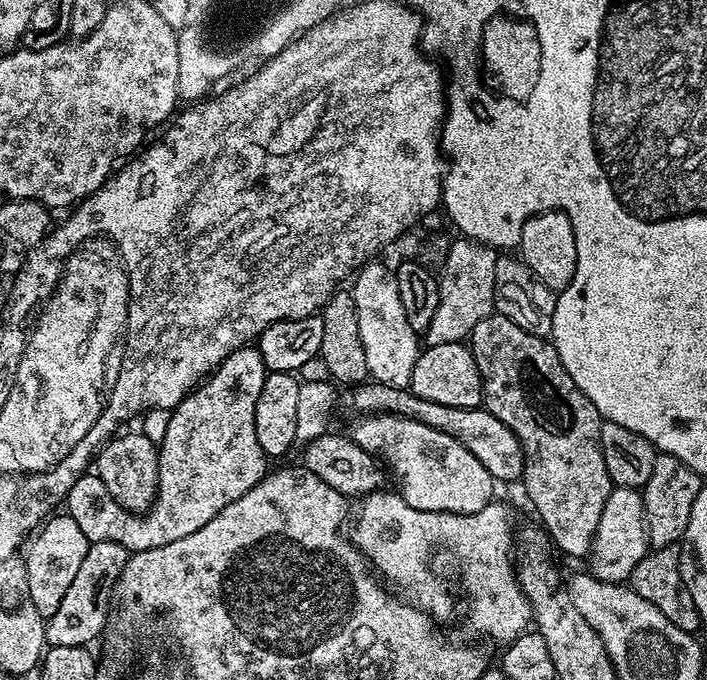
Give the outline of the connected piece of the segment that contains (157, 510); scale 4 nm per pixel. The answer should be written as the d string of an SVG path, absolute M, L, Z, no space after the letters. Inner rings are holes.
M259 347L239 348L228 355L203 383L193 388L181 404L171 409L164 438L158 444L156 498L143 514L119 505L97 475L80 476L68 491L66 512L74 518L74 522L78 522L89 542L118 542L118 546L125 548L129 554L154 550L154 546L166 546L170 542L178 542L178 538L186 538L186 534L194 534L226 505L252 489L266 474L266 457L262 446L258 446L258 434L254 434L254 406L258 402L258 394L262 394L265 375Z

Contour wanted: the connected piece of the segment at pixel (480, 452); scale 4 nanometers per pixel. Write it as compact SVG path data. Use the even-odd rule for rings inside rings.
M364 382L355 389L352 396L352 404L360 414L379 414L388 412L392 416L405 416L411 420L422 422L434 430L442 430L442 434L450 434L454 442L466 446L482 466L486 466L493 481L516 480L524 475L524 451L514 438L510 426L506 422L498 422L494 414L481 406L478 408L463 408L462 406L441 406L438 402L426 402L424 398L418 398L411 390L398 386L386 386L375 382Z

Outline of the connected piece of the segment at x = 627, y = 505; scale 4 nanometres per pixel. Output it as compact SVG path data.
M613 487L606 506L602 506L602 518L592 539L592 550L586 557L591 575L611 584L619 584L631 577L634 566L650 551L648 523L644 517L644 497L635 488Z

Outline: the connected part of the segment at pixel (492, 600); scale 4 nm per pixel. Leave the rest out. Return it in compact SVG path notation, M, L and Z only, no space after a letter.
M388 491L372 492L359 501L360 509L354 512L356 525L350 531L352 543L363 552L364 559L370 562L375 571L377 568L394 587L406 592L417 607L423 608L437 621L448 620L452 616L452 596L444 589L444 584L453 580L468 603L468 624L474 631L503 642L516 640L529 631L532 607L520 589L520 581L516 579L512 512L506 505L493 502L474 514L427 512L407 504L399 491Z

